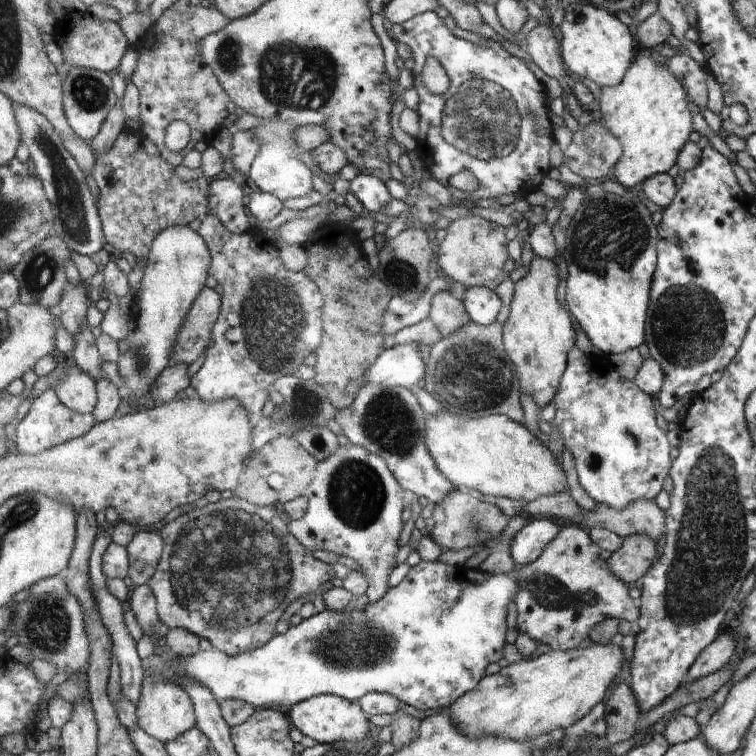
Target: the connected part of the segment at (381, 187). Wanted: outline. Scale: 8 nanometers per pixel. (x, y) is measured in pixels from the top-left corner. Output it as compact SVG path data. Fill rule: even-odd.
M356 175L350 181L349 191L355 194L365 210L370 212L382 212L392 199L385 182L374 175Z

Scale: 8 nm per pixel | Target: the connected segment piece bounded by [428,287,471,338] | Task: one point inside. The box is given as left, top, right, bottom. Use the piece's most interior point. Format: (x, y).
(448, 313)

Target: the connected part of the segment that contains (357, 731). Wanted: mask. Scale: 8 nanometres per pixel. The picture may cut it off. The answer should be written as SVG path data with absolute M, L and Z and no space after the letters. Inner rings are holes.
M324 693L314 695L305 701L297 702L287 710L292 728L299 730L304 736L310 736L318 743L362 743L369 730L369 718L361 709L358 701L350 702L344 697Z

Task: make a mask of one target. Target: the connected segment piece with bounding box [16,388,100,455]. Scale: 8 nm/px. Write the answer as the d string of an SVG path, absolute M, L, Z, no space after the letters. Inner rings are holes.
M50 388L42 393L31 406L28 414L17 426L17 448L22 453L37 455L67 442L85 437L99 422L94 413L82 414L66 406L56 390Z

